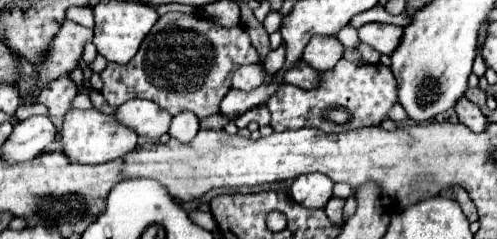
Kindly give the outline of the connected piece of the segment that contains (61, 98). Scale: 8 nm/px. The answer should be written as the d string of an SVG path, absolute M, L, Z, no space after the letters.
M62 75L58 83L50 83L50 87L46 87L42 95L38 95L36 103L44 103L48 107L48 117L60 131L62 119L72 109L72 101L78 93L80 93L80 87L70 79L70 75Z

